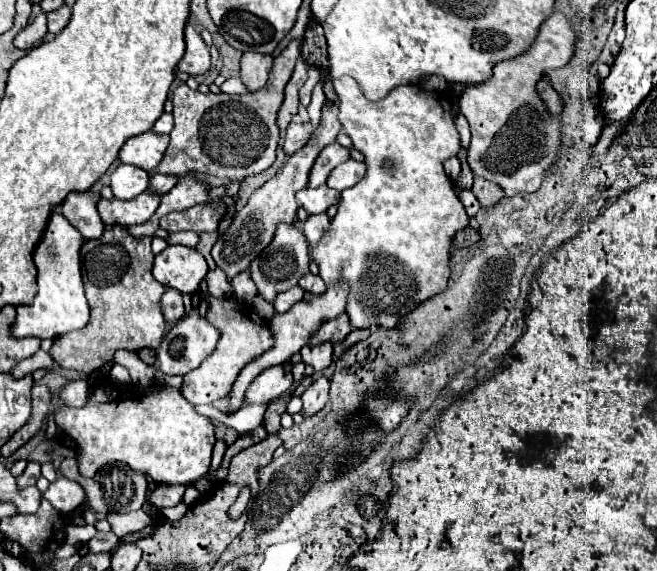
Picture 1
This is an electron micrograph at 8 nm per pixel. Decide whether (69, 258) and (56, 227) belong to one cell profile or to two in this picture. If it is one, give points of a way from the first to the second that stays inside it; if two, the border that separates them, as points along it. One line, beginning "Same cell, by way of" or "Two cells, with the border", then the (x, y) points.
Same cell, by way of (61, 243)

